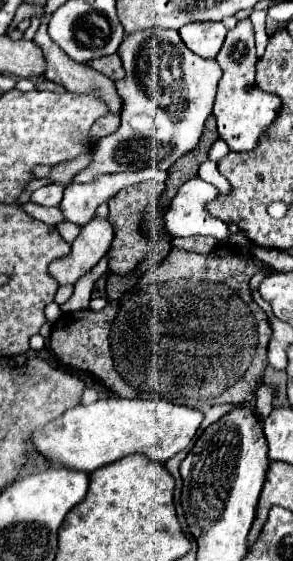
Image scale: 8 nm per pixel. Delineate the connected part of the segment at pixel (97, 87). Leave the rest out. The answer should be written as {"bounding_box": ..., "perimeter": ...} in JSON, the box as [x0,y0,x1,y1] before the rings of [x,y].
{"bounding_box":[34,24,122,114],"perimeter":[[[40,24],[34,42],[44,50],[46,56],[46,72],[44,78],[56,84],[62,84],[68,92],[74,94],[88,94],[96,92],[98,98],[108,106],[108,112],[120,114],[122,112],[122,98],[116,92],[116,84],[96,70],[88,68],[86,64],[76,64],[74,60],[68,60],[56,44],[52,44],[52,38],[48,36],[48,26]]]}

